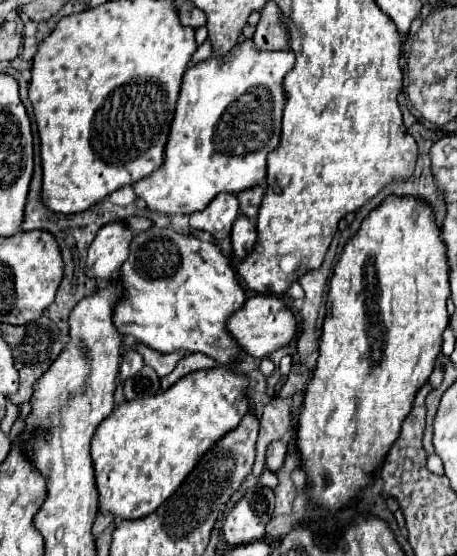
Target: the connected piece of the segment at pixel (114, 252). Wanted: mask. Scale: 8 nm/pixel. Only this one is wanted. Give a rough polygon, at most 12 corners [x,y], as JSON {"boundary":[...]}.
{"boundary":[[103,226],[87,252],[87,276],[111,280],[133,232]]}

